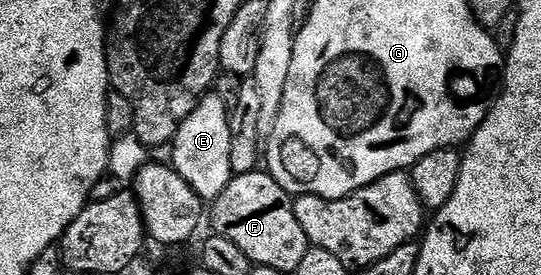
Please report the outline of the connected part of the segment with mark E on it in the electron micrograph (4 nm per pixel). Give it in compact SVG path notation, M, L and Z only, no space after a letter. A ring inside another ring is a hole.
M208 94L181 122L170 149L173 169L193 188L204 202L214 202L229 186L233 175L229 162L229 138L231 137L231 114L225 102L214 94Z

